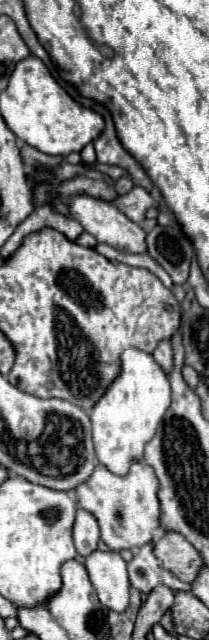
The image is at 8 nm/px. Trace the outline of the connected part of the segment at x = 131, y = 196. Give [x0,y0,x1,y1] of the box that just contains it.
[115,187,163,223]

